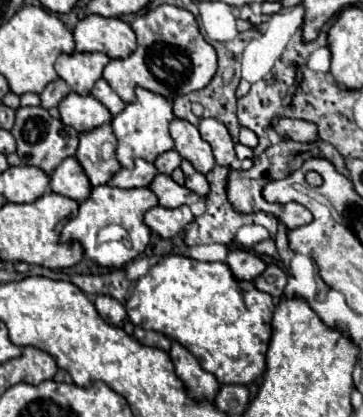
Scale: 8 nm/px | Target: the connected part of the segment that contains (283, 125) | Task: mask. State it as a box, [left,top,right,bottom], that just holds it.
[273,119,317,141]

